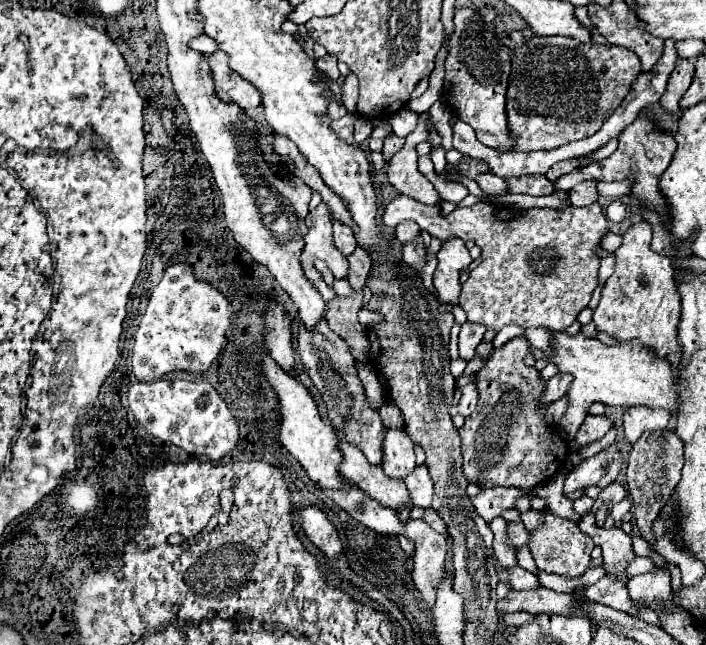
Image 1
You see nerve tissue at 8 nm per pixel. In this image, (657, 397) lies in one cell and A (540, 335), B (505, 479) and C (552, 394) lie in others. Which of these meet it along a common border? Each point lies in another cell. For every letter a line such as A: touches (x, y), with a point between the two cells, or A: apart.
A: touches (550, 345)
B: touches (562, 436)
C: touches (571, 381)

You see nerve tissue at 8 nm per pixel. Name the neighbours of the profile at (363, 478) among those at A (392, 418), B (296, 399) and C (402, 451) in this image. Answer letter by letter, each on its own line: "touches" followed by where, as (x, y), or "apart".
A: apart
B: touches (341, 457)
C: touches (389, 476)

